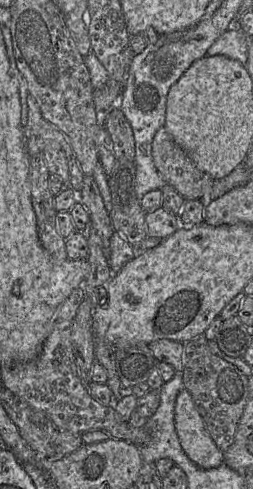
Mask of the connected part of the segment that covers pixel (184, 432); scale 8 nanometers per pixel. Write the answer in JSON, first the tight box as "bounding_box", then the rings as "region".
{"bounding_box":[174,388,224,470],"region":[[[185,388],[176,398],[174,422],[184,452],[197,466],[208,470],[224,463],[224,452],[212,440],[190,393]]]}

